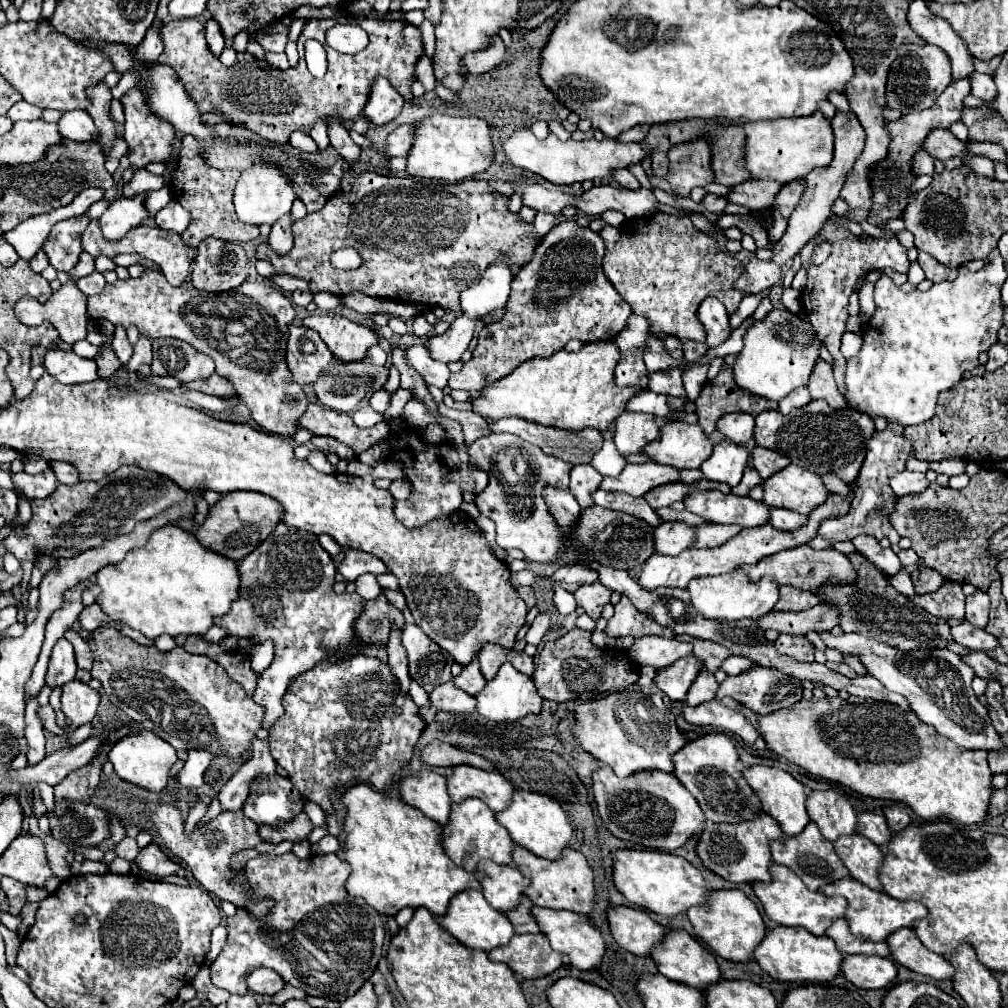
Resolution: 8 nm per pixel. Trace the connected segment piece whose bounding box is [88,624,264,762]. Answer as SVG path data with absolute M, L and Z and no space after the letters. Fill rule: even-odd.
M102 624L100 628L96 628L90 634L88 642L92 640L94 640L92 678L102 682L102 688L110 698L110 702L116 704L134 724L154 732L158 738L166 740L176 750L194 748L194 750L210 750L214 754L224 752L230 760L244 762L242 754L250 748L250 740L254 738L254 732L260 728L264 708L258 706L242 690L238 682L230 680L230 676L226 674L226 670L222 670L222 666L218 666L208 656L194 656L180 646L168 652L160 652L154 646L142 646L132 638L126 638L120 630L112 628L110 624Z

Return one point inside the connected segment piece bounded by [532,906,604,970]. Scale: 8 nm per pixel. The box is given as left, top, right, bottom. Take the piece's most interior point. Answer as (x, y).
(569, 933)

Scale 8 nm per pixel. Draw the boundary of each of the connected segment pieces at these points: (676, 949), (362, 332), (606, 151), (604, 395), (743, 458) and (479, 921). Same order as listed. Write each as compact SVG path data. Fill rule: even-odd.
M672 928L666 932L666 942L662 946L654 946L654 954L650 954L650 958L656 962L658 966L658 972L662 976L666 976L668 980L674 980L674 982L682 982L682 984L688 984L692 988L702 988L702 986L708 986L708 984L714 984L722 978L720 974L720 968L716 964L716 958L696 940L692 938L686 930L682 928Z
M312 314L304 318L302 324L316 330L324 338L330 352L342 362L362 360L366 350L378 344L374 328L366 328L338 314Z
M516 130L516 134L504 142L504 152L514 166L530 170L542 176L544 180L560 186L594 180L594 178L606 178L606 176L612 176L614 170L630 168L632 164L640 164L644 158L650 156L650 150L640 142L624 144L612 138L604 138L602 142L594 138L582 140L582 142L576 142L576 140L562 142L554 134L550 134L546 140L538 140L530 130Z
M610 340L584 344L580 352L562 350L550 358L530 358L506 378L486 386L482 396L472 402L472 410L492 422L502 416L520 416L524 420L562 430L578 432L584 428L596 428L604 432L626 410L628 400L644 392L622 388L614 382L614 368L618 362L618 346ZM542 368L558 368L558 372Z
M722 440L714 446L712 456L700 466L708 480L726 482L736 486L742 480L742 472L748 464L748 450L730 440Z
M464 890L464 892L458 892L450 900L450 906L448 906L446 914L438 916L438 924L448 934L452 934L458 942L462 942L464 946L474 948L474 950L484 950L484 952L490 952L492 948L504 946L514 936L514 930L512 930L510 920L502 912L494 910L486 902L486 898L484 898L484 894L480 890Z

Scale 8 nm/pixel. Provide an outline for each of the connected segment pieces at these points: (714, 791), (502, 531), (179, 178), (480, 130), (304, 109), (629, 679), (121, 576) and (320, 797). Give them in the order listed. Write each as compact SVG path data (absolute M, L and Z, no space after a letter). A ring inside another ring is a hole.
M708 734L688 742L682 750L678 750L678 754L674 754L674 776L698 800L708 820L738 824L752 820L762 812L762 804L744 780L738 764L740 758L732 740L724 734Z
M488 434L476 438L468 448L470 460L476 468L484 470L490 478L490 484L482 494L476 496L478 510L496 522L496 542L502 548L518 548L528 560L546 562L554 560L558 554L558 538L562 538L556 520L548 512L548 506L542 498L544 486L558 486L560 490L568 488L568 474L572 464L546 456L538 446L512 436L512 434ZM512 496L522 496L524 500L510 500Z
M184 136L182 140L182 150L176 168L172 170L172 180L170 180L170 192L176 202L180 202L192 216L190 226L182 232L182 238L190 246L198 246L204 238L218 238L226 242L246 242L254 240L260 232L258 226L250 226L244 222L238 222L238 216L234 214L234 204L232 204L232 192L236 186L236 180L240 178L238 170L214 170L212 166L206 166L202 162L202 142L198 138Z
M434 112L416 126L414 146L408 154L406 172L416 178L436 178L446 182L462 182L472 174L480 174L494 162L494 144L490 124L482 118L456 118Z
M338 16L338 18L330 18L330 20L310 20L306 24L306 28L302 30L300 38L298 38L298 52L300 52L300 60L294 68L288 70L278 70L278 68L270 68L270 66L262 66L266 64L264 60L254 58L250 52L238 52L238 60L234 66L224 66L208 48L206 38L204 38L204 24L196 18L182 18L182 20L166 20L166 24L160 28L160 38L164 42L164 52L158 58L158 64L166 64L172 66L180 78L180 82L186 86L186 92L190 94L190 98L194 98L194 104L198 106L200 114L208 114L208 112L220 112L224 114L224 120L242 128L248 128L252 132L256 132L258 136L262 136L264 140L272 142L272 144L286 144L290 134L294 130L302 130L304 134L310 134L312 126L322 120L326 124L330 124L330 120L336 122L350 122L356 120L370 96L370 88L372 82L378 76L384 76L392 86L396 86L396 90L402 94L404 100L412 100L412 82L414 78L414 70L416 70L416 62L420 60L420 56L424 54L422 48L422 34L416 26L408 24L406 20L386 20L386 22L378 22L374 18L368 20L352 20L350 16ZM336 24L358 24L370 38L370 44L358 52L358 54L342 54L336 52L334 48L330 48L328 44L324 44L326 54L328 54L328 72L324 78L316 80L304 62L304 42L308 38L314 40L324 40L324 34L328 28L336 26Z
M574 628L558 640L546 642L536 660L534 684L538 694L546 700L568 702L568 700L594 700L604 692L626 688L638 680L640 666L626 658L626 650L602 650L590 640L590 632Z
M164 526L156 532L152 532L148 544L144 548L134 548L126 554L126 558L114 566L106 566L98 572L98 586L102 588L102 596L96 600L102 610L112 618L118 620L138 632L142 632L146 638L154 640L160 634L178 636L178 634L206 634L208 628L214 622L216 616L222 616L230 610L230 602L238 598L238 564L226 556L218 556L214 550L206 550L194 534L182 530L180 526Z
M356 654L344 662L322 662L300 674L290 682L290 690L282 698L284 716L280 716L270 728L270 750L274 760L288 772L300 796L316 802L326 814L332 814L330 792L336 788L348 788L350 784L366 782L378 790L388 790L400 778L408 766L414 746L422 734L424 720L418 714L418 706L408 694L398 690L394 674L388 664L378 658L366 658Z

